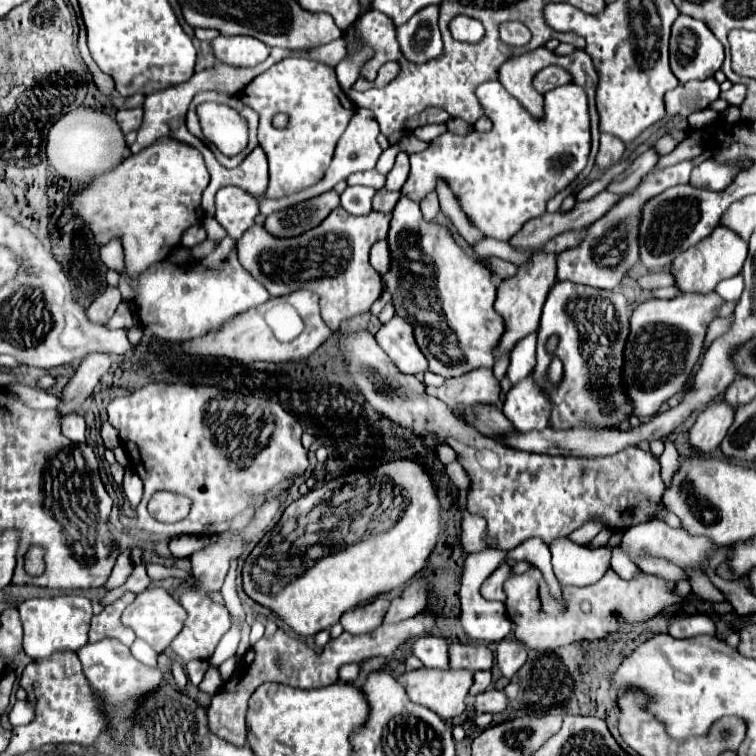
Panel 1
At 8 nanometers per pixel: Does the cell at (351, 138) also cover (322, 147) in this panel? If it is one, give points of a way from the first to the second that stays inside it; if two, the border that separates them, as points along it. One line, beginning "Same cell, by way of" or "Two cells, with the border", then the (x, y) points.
Two cells, with the border (264, 197), (266, 199), (278, 200), (288, 195), (295, 195), (297, 192), (302, 192), (318, 184), (330, 168), (336, 145), (358, 109)

